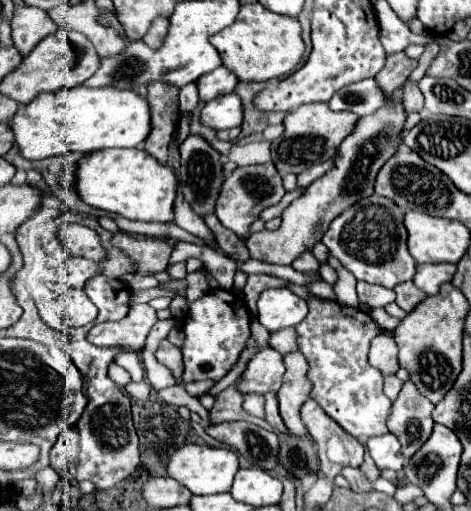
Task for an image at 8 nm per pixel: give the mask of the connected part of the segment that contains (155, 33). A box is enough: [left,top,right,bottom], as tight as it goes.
[143,19,169,49]

